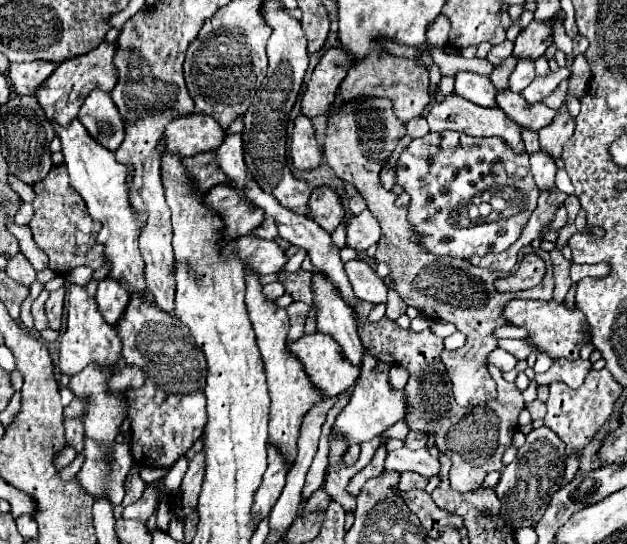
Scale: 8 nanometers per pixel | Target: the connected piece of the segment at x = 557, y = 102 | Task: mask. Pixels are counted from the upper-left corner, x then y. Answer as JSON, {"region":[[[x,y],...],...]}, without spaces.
{"region":[[[562,81],[556,91],[552,91],[546,99],[544,99],[544,105],[548,105],[550,109],[560,109],[564,99],[566,99],[566,91],[568,91],[568,81]]]}

